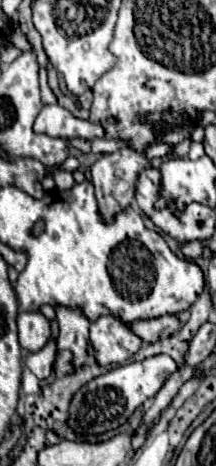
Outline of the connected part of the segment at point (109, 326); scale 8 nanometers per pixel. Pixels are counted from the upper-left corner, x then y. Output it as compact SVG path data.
M101 316L91 322L89 342L95 350L95 362L99 366L121 364L143 346L141 338L135 336L129 326L123 326L115 316Z

